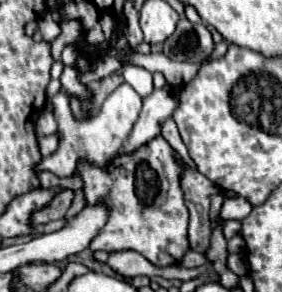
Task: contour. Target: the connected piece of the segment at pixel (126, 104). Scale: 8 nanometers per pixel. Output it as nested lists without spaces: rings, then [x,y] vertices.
[[[121,83],[105,99],[101,109],[95,115],[91,115],[89,119],[85,119],[85,121],[79,121],[79,119],[73,117],[71,109],[69,109],[69,99],[67,99],[67,95],[63,91],[59,91],[55,97],[51,97],[49,103],[55,109],[53,115],[55,115],[55,121],[57,121],[57,127],[59,127],[59,133],[61,133],[61,143],[59,143],[57,153],[53,153],[51,157],[45,157],[37,165],[37,171],[47,169],[47,171],[51,171],[51,173],[55,173],[59,177],[67,177],[67,173],[75,173],[75,167],[77,167],[79,159],[87,159],[87,161],[91,161],[91,163],[95,163],[99,167],[107,165],[111,161],[111,157],[117,155],[117,151],[121,149],[123,141],[131,133],[131,127],[135,125],[135,119],[139,117],[139,111],[141,111],[141,97],[127,83]]]

